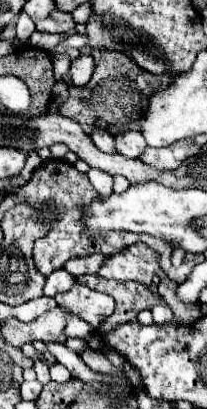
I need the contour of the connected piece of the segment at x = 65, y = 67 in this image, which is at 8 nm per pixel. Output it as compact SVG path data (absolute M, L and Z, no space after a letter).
M68 54L54 56L52 62L54 62L54 78L56 78L58 82L62 82L64 74L70 70L70 56L68 56Z

